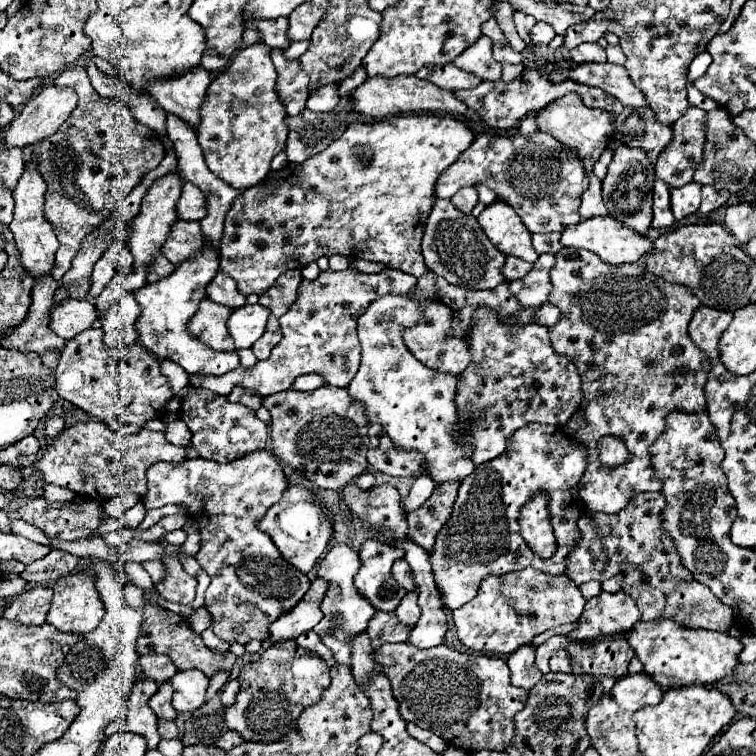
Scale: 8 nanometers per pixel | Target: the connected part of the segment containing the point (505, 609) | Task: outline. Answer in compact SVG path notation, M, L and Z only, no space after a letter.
M528 567L510 575L490 575L482 579L478 595L470 603L452 611L452 615L456 635L468 649L504 657L530 643L538 633L578 621L584 603L586 599L580 589L566 575L546 575Z

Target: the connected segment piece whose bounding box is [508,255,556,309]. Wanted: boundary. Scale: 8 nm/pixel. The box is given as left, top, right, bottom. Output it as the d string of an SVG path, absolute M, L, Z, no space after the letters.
M540 255L538 261L534 263L534 269L526 277L508 283L510 293L516 297L522 309L538 307L548 301L552 291L550 271L554 267L554 261L556 261L554 255Z

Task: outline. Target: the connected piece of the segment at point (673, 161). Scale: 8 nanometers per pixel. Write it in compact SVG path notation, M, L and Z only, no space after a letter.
M690 107L674 125L674 139L662 151L656 163L656 175L666 179L670 187L682 187L692 181L700 159L704 159L706 143L706 111Z

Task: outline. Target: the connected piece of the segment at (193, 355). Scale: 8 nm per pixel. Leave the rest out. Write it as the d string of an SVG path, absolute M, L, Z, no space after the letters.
M206 247L206 251L202 253L204 255L198 255L198 259L190 259L190 263L182 263L182 267L176 267L172 275L134 291L134 297L142 311L142 315L134 323L134 329L140 335L140 343L158 359L172 359L174 363L182 365L188 373L224 375L226 371L240 365L238 353L214 351L204 341L194 339L194 335L190 335L188 331L188 321L196 315L200 301L206 299L206 287L218 271L218 255L214 255L210 247Z

